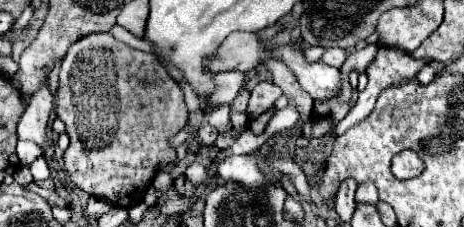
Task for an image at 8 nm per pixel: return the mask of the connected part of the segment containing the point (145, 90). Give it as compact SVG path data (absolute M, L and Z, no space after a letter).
M110 32L86 34L68 48L60 66L60 98L56 114L66 124L70 136L70 146L64 152L64 168L72 182L80 190L116 206L134 206L142 202L156 172L174 162L176 150L170 148L170 138L176 136L188 120L184 94L158 58L150 52L132 50L114 40Z

